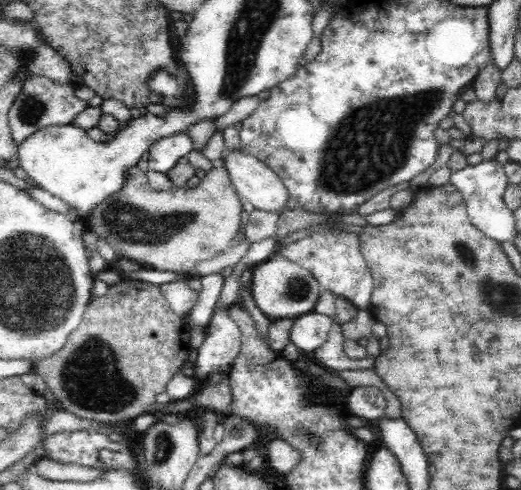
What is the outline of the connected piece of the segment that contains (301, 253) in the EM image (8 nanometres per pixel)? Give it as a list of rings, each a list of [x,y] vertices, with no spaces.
[[[346,231],[330,232],[330,235],[314,233],[294,243],[282,245],[281,242],[274,251],[274,256],[284,256],[286,260],[296,262],[300,267],[307,269],[323,289],[331,291],[336,296],[343,296],[351,301],[357,310],[370,310],[374,284],[366,261],[360,255],[358,235],[352,235],[352,232],[346,233]]]

